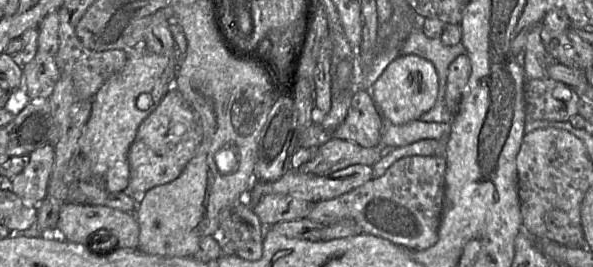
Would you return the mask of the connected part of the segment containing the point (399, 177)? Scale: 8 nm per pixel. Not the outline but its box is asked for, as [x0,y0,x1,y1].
[306,155,446,250]

